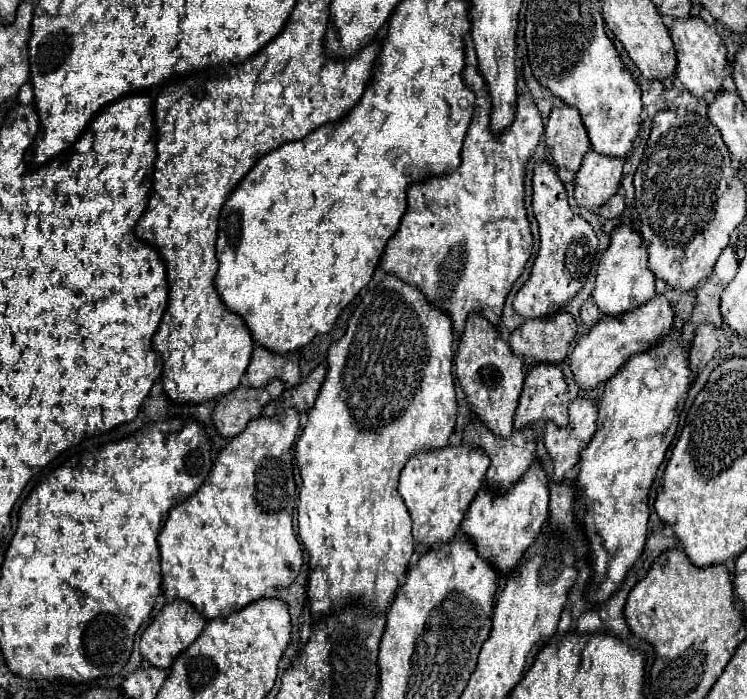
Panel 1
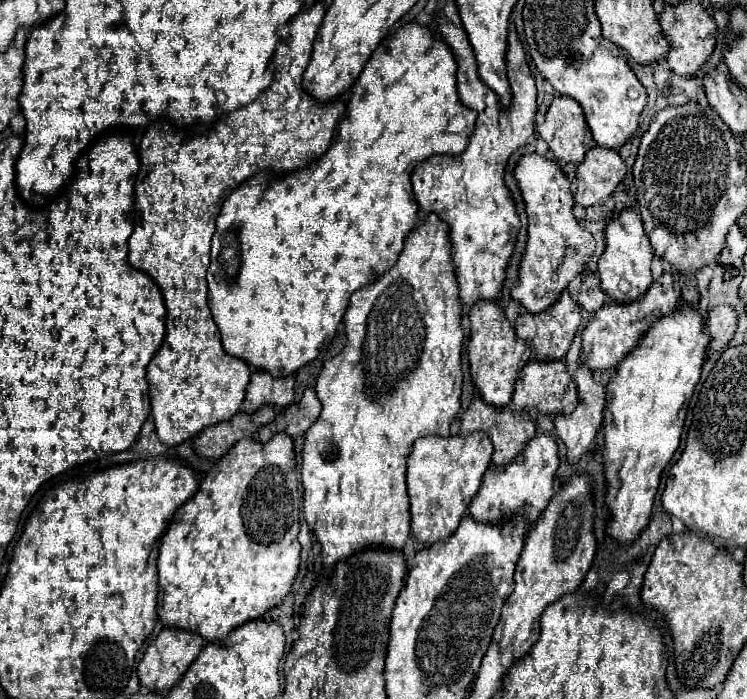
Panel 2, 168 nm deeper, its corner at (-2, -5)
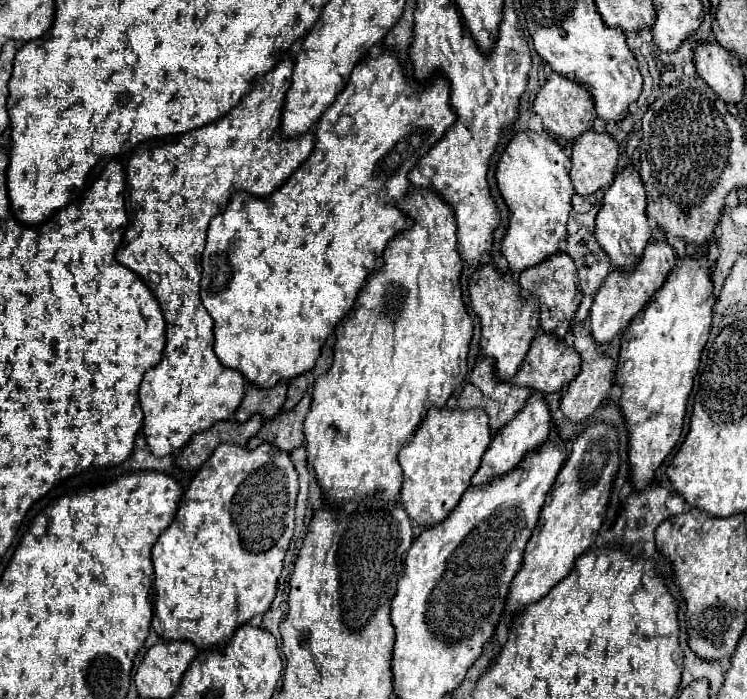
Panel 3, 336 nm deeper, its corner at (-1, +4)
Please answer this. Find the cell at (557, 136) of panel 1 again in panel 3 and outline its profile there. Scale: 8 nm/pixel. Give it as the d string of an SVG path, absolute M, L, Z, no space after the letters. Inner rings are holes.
M552 74L548 78L548 82L542 86L542 90L538 92L538 96L534 100L532 110L534 110L534 114L538 114L542 118L546 132L550 132L556 138L564 138L564 140L576 140L580 134L590 130L594 116L596 116L590 94L576 82L566 80L564 76L558 76L558 74Z

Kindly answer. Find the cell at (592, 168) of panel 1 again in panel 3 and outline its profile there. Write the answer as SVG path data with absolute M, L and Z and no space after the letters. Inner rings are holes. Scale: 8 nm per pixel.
M588 130L576 138L572 146L572 170L576 194L590 196L602 188L608 188L616 176L618 144L610 134Z

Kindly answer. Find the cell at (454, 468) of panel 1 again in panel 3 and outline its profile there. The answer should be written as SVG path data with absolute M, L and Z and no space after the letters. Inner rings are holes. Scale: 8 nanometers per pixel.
M482 408L428 410L412 442L406 444L398 454L400 466L404 470L400 504L418 526L422 528L436 526L454 510L462 494L470 488L470 478L478 470L480 460L488 450L490 442L492 434L486 412Z

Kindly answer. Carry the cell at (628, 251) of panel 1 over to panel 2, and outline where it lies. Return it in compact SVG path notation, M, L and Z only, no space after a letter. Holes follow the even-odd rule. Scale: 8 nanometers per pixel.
M623 209L617 217L613 217L605 227L605 251L599 257L599 277L603 291L613 301L633 301L641 297L649 285L653 283L651 277L651 259L653 247L645 235L643 219L639 213L631 209Z

